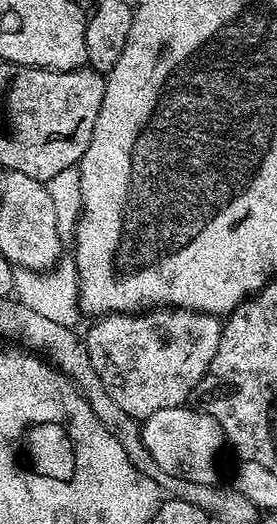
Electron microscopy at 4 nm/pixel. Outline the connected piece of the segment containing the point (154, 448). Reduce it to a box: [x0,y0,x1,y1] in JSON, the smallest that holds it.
[140,406,226,484]

